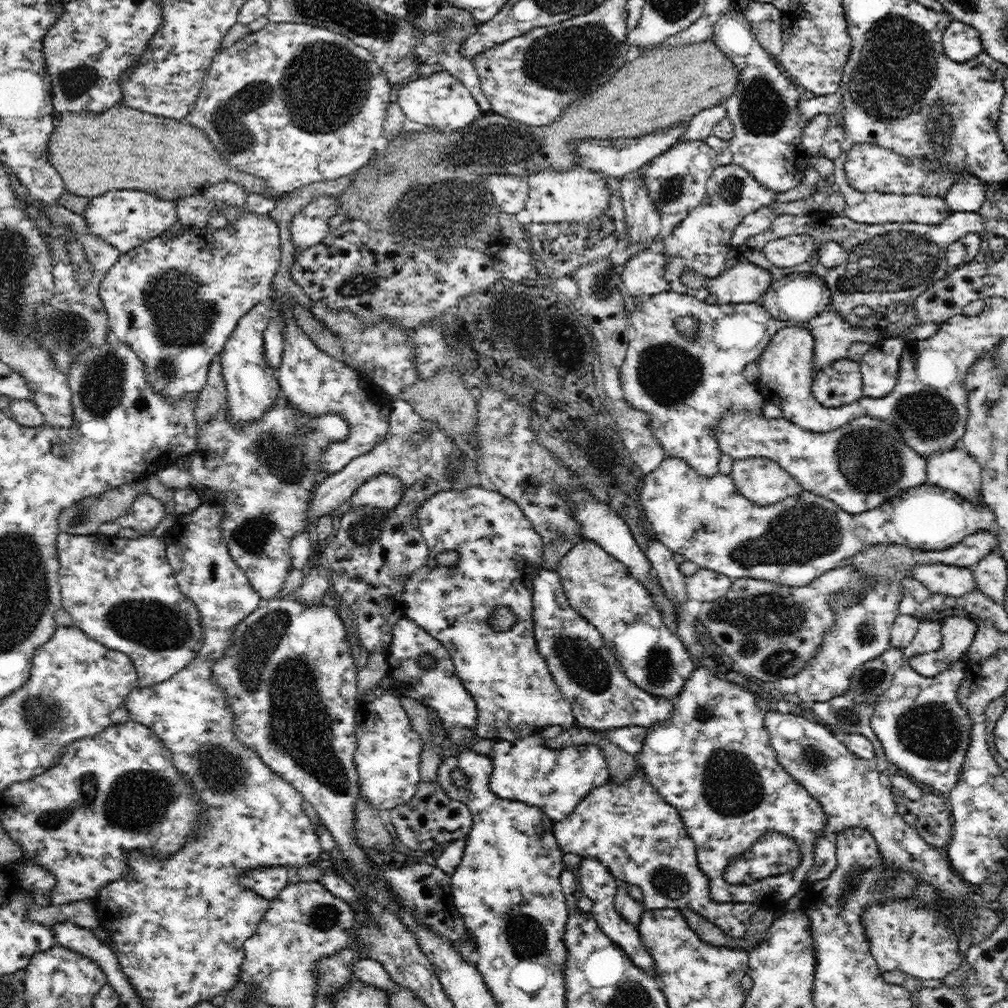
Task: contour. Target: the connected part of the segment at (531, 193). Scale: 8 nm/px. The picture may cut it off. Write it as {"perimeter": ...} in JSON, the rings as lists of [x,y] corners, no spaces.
{"perimeter":[[[584,164],[572,165],[569,169],[540,169],[525,177],[529,184],[528,198],[526,199],[525,210],[529,212],[531,220],[540,222],[566,222],[567,224],[588,224],[596,220],[600,214],[606,212],[610,200],[610,189],[607,179],[601,178],[594,170]]]}

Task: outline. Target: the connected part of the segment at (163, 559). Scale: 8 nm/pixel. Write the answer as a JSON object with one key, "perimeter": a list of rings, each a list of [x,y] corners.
{"perimeter":[[[61,532],[56,544],[61,601],[73,624],[95,641],[126,654],[135,666],[142,688],[160,684],[180,672],[196,658],[204,644],[199,610],[179,589],[167,559],[166,545],[164,536],[146,534],[128,540],[117,534],[106,536],[98,532],[90,535]]]}

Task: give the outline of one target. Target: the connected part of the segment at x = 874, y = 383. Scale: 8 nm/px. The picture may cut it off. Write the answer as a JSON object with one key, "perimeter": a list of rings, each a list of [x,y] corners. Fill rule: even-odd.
{"perimeter":[[[880,338],[864,354],[860,364],[864,397],[882,398],[895,387],[900,358],[905,349],[902,338]]]}

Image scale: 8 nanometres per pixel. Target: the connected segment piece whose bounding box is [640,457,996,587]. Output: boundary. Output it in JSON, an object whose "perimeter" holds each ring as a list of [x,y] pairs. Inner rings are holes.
{"perimeter":[[[665,457],[656,470],[643,477],[640,502],[646,520],[658,541],[696,566],[732,579],[752,578],[776,581],[784,586],[806,586],[822,574],[842,565],[864,547],[878,543],[908,545],[912,549],[944,550],[978,530],[996,529],[996,515],[984,503],[974,505],[968,498],[936,485],[921,484],[884,501],[878,508],[850,514],[834,501],[803,490],[771,505],[760,506],[739,493],[730,475],[716,473],[710,478],[697,473],[680,457]]]}

